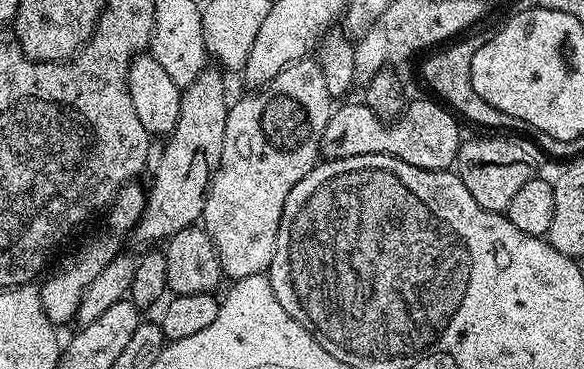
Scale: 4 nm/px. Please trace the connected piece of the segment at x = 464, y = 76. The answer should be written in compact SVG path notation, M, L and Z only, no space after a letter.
M457 40L452 44L446 45L444 48L434 49L428 55L430 58L421 66L421 74L425 77L426 84L438 94L434 95L454 115L460 116L462 119L465 117L467 121L474 122L477 126L490 126L493 129L490 131L493 132L524 131L526 125L523 120L515 120L515 116L507 116L507 112L499 112L499 108L487 104L479 96L479 92L475 92L475 88L471 84L471 60L473 59L474 52L477 51L478 43L476 41L461 41L465 40Z

